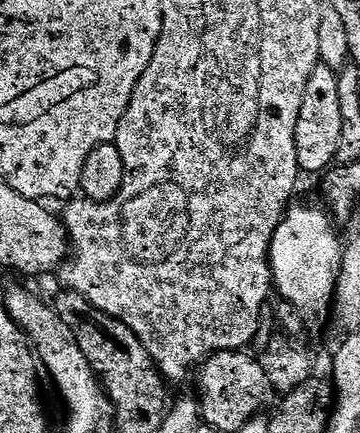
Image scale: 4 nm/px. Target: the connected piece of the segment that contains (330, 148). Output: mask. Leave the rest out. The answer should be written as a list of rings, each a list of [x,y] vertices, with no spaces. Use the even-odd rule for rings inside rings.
[[[318,64],[315,72],[311,72],[311,80],[307,80],[303,108],[299,108],[299,124],[295,124],[298,167],[309,174],[320,175],[328,171],[337,161],[342,140],[343,108],[339,108],[339,74],[327,65]]]

